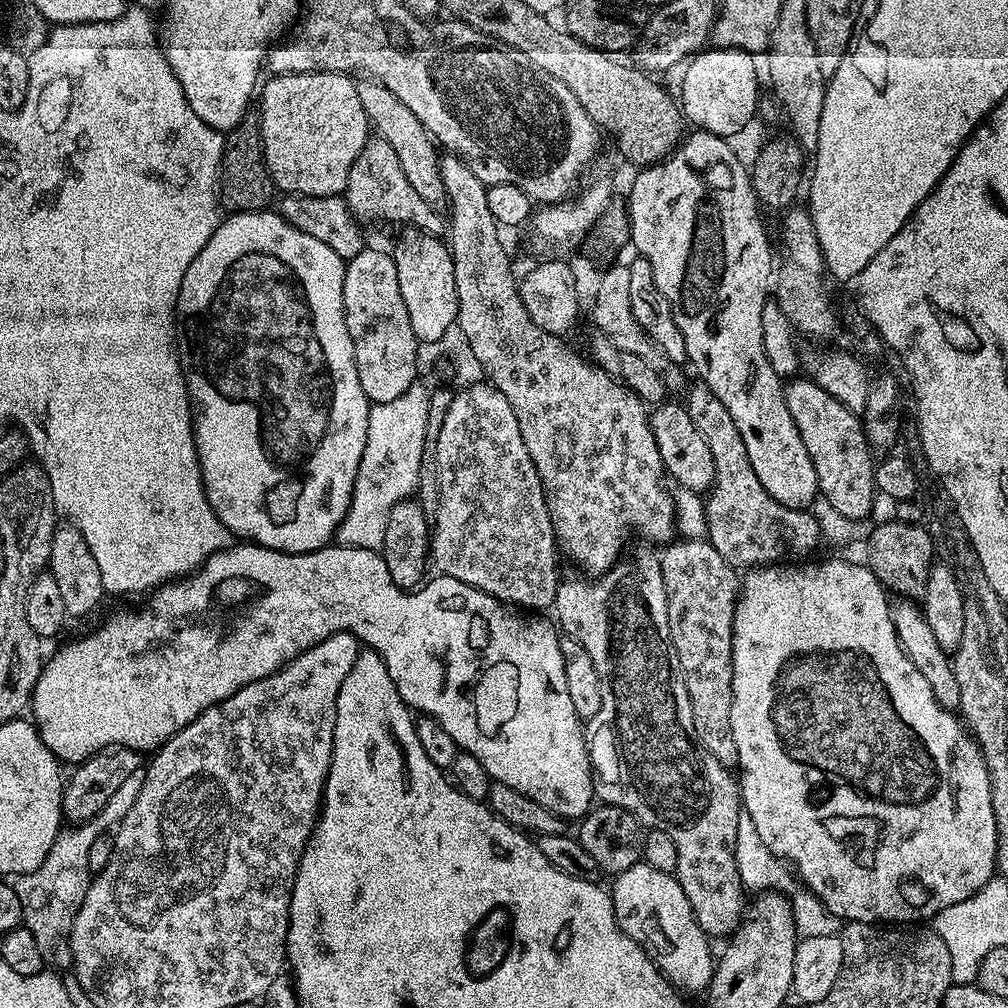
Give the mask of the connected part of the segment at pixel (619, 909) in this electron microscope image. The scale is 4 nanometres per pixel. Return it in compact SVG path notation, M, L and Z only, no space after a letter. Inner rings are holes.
M641 862L619 872L611 883L614 918L623 932L644 948L654 966L681 993L703 993L712 980L714 952L712 956L710 937L698 926L686 890L675 875Z

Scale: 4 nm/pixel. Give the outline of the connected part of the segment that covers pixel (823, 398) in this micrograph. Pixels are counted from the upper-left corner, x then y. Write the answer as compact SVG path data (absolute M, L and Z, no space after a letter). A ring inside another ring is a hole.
M809 378L789 379L784 384L784 397L786 410L790 410L798 434L802 434L806 454L810 454L810 462L814 462L819 495L848 518L867 519L878 493L872 460L874 452L864 433L861 417Z

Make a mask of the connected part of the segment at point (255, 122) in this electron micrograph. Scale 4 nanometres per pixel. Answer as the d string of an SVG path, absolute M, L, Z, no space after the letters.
M249 114L243 122L225 135L224 157L218 173L218 200L232 214L263 212L273 203L272 192L274 193L274 185L264 161L260 121L255 115Z

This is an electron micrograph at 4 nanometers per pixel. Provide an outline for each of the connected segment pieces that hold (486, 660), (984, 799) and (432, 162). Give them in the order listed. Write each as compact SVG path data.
M251 542L233 543L213 553L191 575L156 588L147 597L148 605L141 612L120 612L109 618L105 628L96 628L93 632L86 633L81 640L72 640L69 644L62 645L49 660L47 657L32 691L31 719L42 742L56 755L56 759L61 762L69 760L72 766L105 749L132 748L141 754L148 754L166 743L175 732L181 732L190 722L194 722L194 718L201 716L210 706L242 690L242 686L258 682L280 671L293 658L301 656L318 642L339 632L349 632L361 645L367 646L383 658L386 670L390 670L390 678L394 678L394 686L398 686L398 694L404 699L404 703L417 713L433 716L438 722L442 722L442 727L450 733L450 738L454 738L457 749L474 754L474 758L478 758L482 766L486 766L488 775L495 783L514 786L514 790L534 798L534 802L542 802L542 806L554 810L554 814L558 814L565 821L571 822L572 819L575 821L587 816L594 804L594 773L592 761L588 759L586 732L582 721L574 714L574 706L570 702L566 687L566 666L560 649L561 633L557 625L551 619L539 620L536 617L539 615L525 614L466 582L458 582L458 578L439 574L433 577L432 581L429 579L421 583L415 590L402 589L394 582L394 578L390 578L390 570L386 570L384 557L377 549L351 548L339 542L329 543L313 552L279 552Z
M824 560L821 564L808 564L805 568L799 568L796 562L781 562L779 564L765 564L758 568L745 571L742 576L740 595L736 598L736 613L734 614L734 634L732 635L732 665L734 666L734 678L732 679L732 706L730 708L731 726L734 730L734 746L738 746L738 783L740 786L740 798L743 811L754 822L754 830L766 842L768 849L778 859L787 862L794 869L804 887L819 896L820 901L842 922L857 920L867 924L879 924L881 926L912 926L917 922L931 921L939 912L946 910L946 906L954 906L954 902L962 902L970 898L986 882L997 875L996 866L996 823L994 822L994 806L990 806L990 781L987 777L986 766L983 762L983 754L980 747L971 735L966 731L965 725L958 719L955 711L941 706L938 698L934 698L934 690L926 683L926 678L918 674L914 662L906 658L902 646L898 642L898 634L894 630L894 622L890 618L889 593L886 591L879 578L874 575L872 569L863 563L851 564L848 560Z
M361 79L356 89L358 98L362 98L362 110L366 110L369 125L374 126L375 135L379 139L390 142L390 146L394 148L394 154L398 154L402 174L406 174L410 186L418 190L422 202L426 202L431 208L443 209L446 201L440 173L440 156L432 137L422 126L422 122L414 118L414 113L402 103L402 98L390 94L390 90L386 90L386 86L382 86L377 80Z

